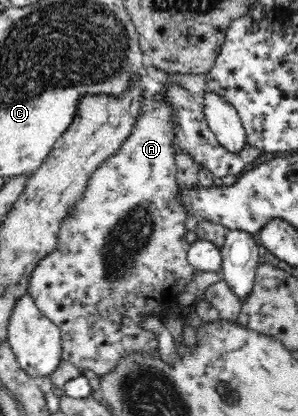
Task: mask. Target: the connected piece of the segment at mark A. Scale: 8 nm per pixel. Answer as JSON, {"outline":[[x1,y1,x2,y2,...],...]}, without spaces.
{"outline":[[162,91,152,95,152,97,143,94,143,100,150,101,150,109,140,112,139,118,135,121,135,126,131,129,132,133,128,139,124,141,124,144,120,146,120,149,115,154,112,154,110,158,96,168,96,171,88,181,84,195,80,195,80,201,74,203,70,207,68,215,64,217,56,249,45,256,44,259,41,259,31,273,29,289,27,291,34,298,35,304,40,308,40,311,60,328,63,348,62,360,69,361,82,373,84,371,94,372,101,378,108,373,112,373,114,367,120,363,120,358,124,356,134,355,134,353,141,353,141,355,144,355,144,353,156,355,158,353,159,344,156,335,140,329,138,323,144,315,156,316,162,322,170,319,172,315,179,317,180,304,177,299,183,293,192,274,198,272,187,260,187,251,191,244,186,240,187,231,184,228,184,221,186,221,189,213,187,213,179,200,180,186,177,182,177,165,175,164,174,155,174,145,177,143,174,131,176,110,172,110,170,102,166,102,166,98,162,96]]}

